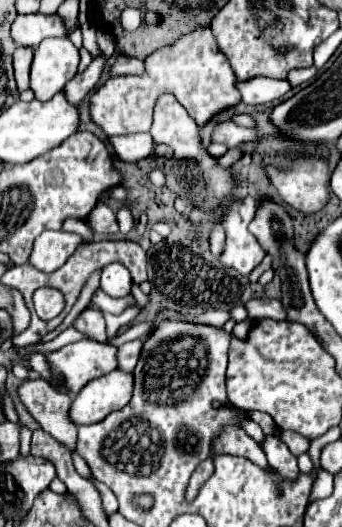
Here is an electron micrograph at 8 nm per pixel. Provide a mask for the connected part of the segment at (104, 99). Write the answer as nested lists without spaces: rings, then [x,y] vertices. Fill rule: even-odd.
[[[200,27],[178,39],[174,45],[154,51],[144,59],[144,65],[146,69],[142,75],[110,77],[90,95],[90,117],[106,135],[150,131],[154,105],[164,93],[172,93],[198,127],[204,127],[210,119],[214,119],[214,115],[242,101],[240,91],[236,89],[236,75],[228,59],[218,51],[210,29]]]

